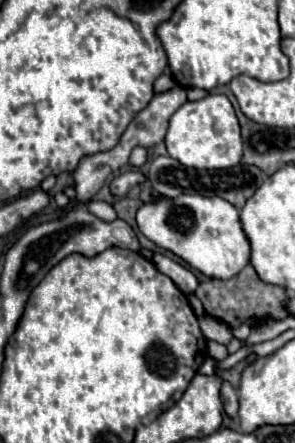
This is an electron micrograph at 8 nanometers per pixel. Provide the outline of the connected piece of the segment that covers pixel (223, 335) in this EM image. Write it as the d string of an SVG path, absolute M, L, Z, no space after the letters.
M201 316L199 318L199 326L201 326L201 332L207 340L213 340L213 342L219 342L219 344L227 344L233 334L231 334L231 328L225 326L225 322L217 320L217 318L211 318L211 316Z

